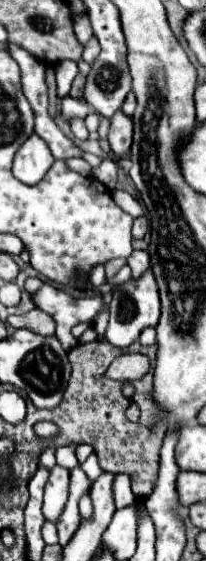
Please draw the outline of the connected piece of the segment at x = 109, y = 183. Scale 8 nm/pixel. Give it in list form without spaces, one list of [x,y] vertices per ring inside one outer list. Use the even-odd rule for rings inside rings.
[[[104,159],[102,165],[92,171],[92,175],[96,179],[100,179],[100,183],[104,183],[110,191],[116,187],[116,181],[118,181],[116,173],[118,173],[118,165],[114,161],[110,161],[110,159]]]

